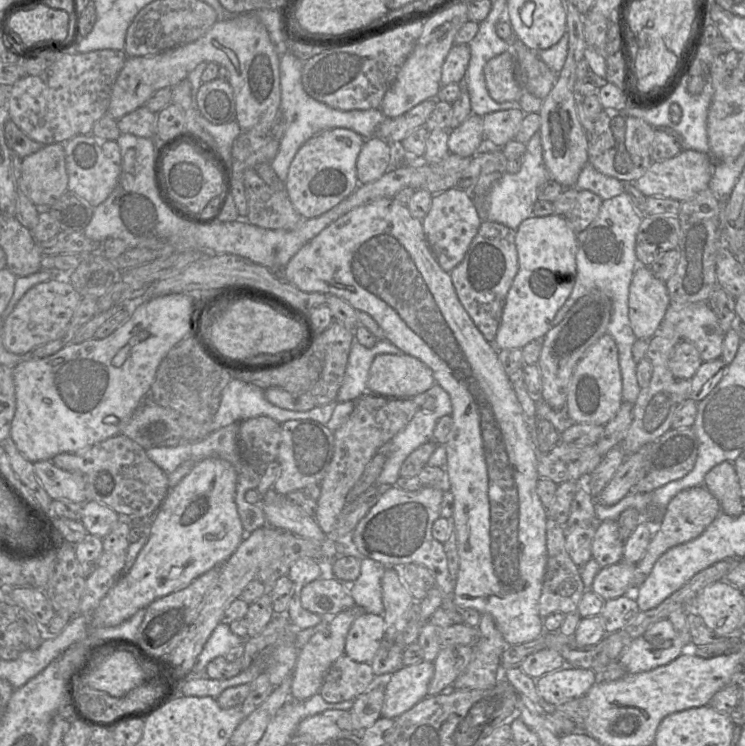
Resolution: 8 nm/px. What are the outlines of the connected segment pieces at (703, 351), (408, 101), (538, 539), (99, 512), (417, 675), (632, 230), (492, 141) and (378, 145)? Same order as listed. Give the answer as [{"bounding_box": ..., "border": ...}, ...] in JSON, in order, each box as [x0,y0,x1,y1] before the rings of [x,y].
[{"bounding_box":[655,302,725,362],"border":[[[707,302],[669,305],[655,335],[692,342],[703,362],[721,357],[725,333]]]},{"bounding_box":[379,2,469,118],"border":[[[463,2],[453,4],[423,22],[421,36],[382,99],[379,109],[385,117],[397,118],[421,102],[436,98],[442,87],[443,63],[450,49],[455,45],[456,33],[468,21],[469,4]]]},{"bounding_box":[282,198,547,645],"border":[[[381,198],[356,207],[339,217],[324,228],[317,236],[307,242],[287,263],[282,270],[286,281],[304,292],[320,292],[325,295],[335,295],[349,303],[357,311],[369,314],[383,331],[383,337],[398,347],[405,354],[413,356],[426,364],[433,372],[435,381],[449,394],[453,412],[453,426],[445,443],[447,464],[446,481],[454,496],[454,509],[451,519],[456,528],[456,539],[459,554],[459,571],[454,581],[454,604],[459,610],[474,608],[481,614],[489,613],[494,618],[498,630],[509,645],[530,642],[538,638],[545,630],[543,619],[538,613],[538,600],[541,595],[542,582],[547,563],[546,521],[547,508],[543,505],[537,493],[538,454],[530,436],[522,407],[517,399],[508,374],[503,369],[498,349],[488,342],[461,304],[455,291],[450,273],[439,265],[433,255],[423,230],[422,220],[414,218],[407,206],[397,203],[393,198]]]},{"bounding_box":[81,502,119,537],"border":[[[97,502],[82,504],[81,520],[88,534],[105,537],[119,521],[119,514],[112,508]]]},{"bounding_box":[381,661,433,719],"border":[[[422,661],[420,664],[404,666],[395,673],[389,675],[387,679],[381,679],[384,683],[384,702],[381,709],[381,716],[384,718],[396,719],[426,698],[428,686],[433,675],[433,662]]]},{"bounding_box":[551,163,643,403],"border":[[[589,163],[581,170],[575,187],[597,194],[603,202],[597,217],[584,231],[577,233],[576,281],[571,294],[552,320],[551,328],[558,325],[571,307],[592,290],[600,289],[609,295],[613,301],[613,309],[606,333],[613,337],[618,348],[623,401],[634,403],[641,387],[636,376],[637,362],[632,355],[632,346],[637,338],[630,324],[628,303],[630,284],[638,266],[635,250],[636,235],[643,217],[636,211],[630,198],[624,193],[622,182],[598,172]]]},{"bounding_box":[483,109,525,148],"border":[[[508,109],[484,115],[483,130],[487,144],[501,148],[513,140],[521,126],[525,113],[520,109]]]},{"bounding_box":[356,136,390,184],"border":[[[372,136],[367,138],[356,161],[357,180],[367,184],[378,180],[389,170],[390,144]]]}]

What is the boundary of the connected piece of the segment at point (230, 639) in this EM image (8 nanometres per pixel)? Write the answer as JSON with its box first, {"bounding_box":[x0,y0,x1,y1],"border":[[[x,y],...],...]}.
{"bounding_box":[190,623,248,674],"border":[[[219,623],[204,645],[190,674],[203,674],[213,659],[225,656],[231,648],[244,645],[248,637],[240,637],[232,633],[228,624]]]}

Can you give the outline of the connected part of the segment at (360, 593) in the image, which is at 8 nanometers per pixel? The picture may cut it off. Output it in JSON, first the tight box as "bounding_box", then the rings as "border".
{"bounding_box":[346,558,385,613],"border":[[[361,558],[359,577],[352,584],[346,585],[355,605],[365,613],[383,613],[381,579],[385,569],[381,563],[370,558]]]}

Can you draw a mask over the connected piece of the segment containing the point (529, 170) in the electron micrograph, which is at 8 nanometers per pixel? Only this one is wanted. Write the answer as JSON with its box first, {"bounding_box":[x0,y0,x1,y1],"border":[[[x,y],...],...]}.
{"bounding_box":[474,133,549,230],"border":[[[535,133],[526,143],[526,152],[519,172],[504,173],[483,197],[474,198],[482,220],[498,222],[516,230],[519,225],[530,216],[533,216],[534,204],[537,199],[537,188],[549,178],[543,161],[543,150],[540,133]]]}

